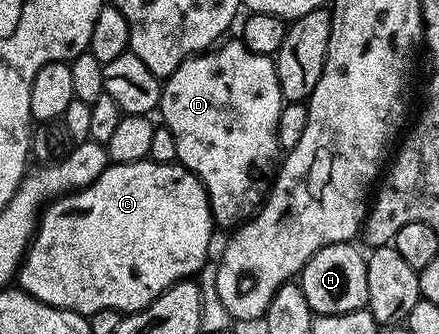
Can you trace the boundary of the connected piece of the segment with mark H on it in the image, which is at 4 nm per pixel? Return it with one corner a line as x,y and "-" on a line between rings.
357,243
324,246
312,254
300,273
300,285
308,306
315,314
348,314
366,308
368,302
368,270
366,256
357,248

